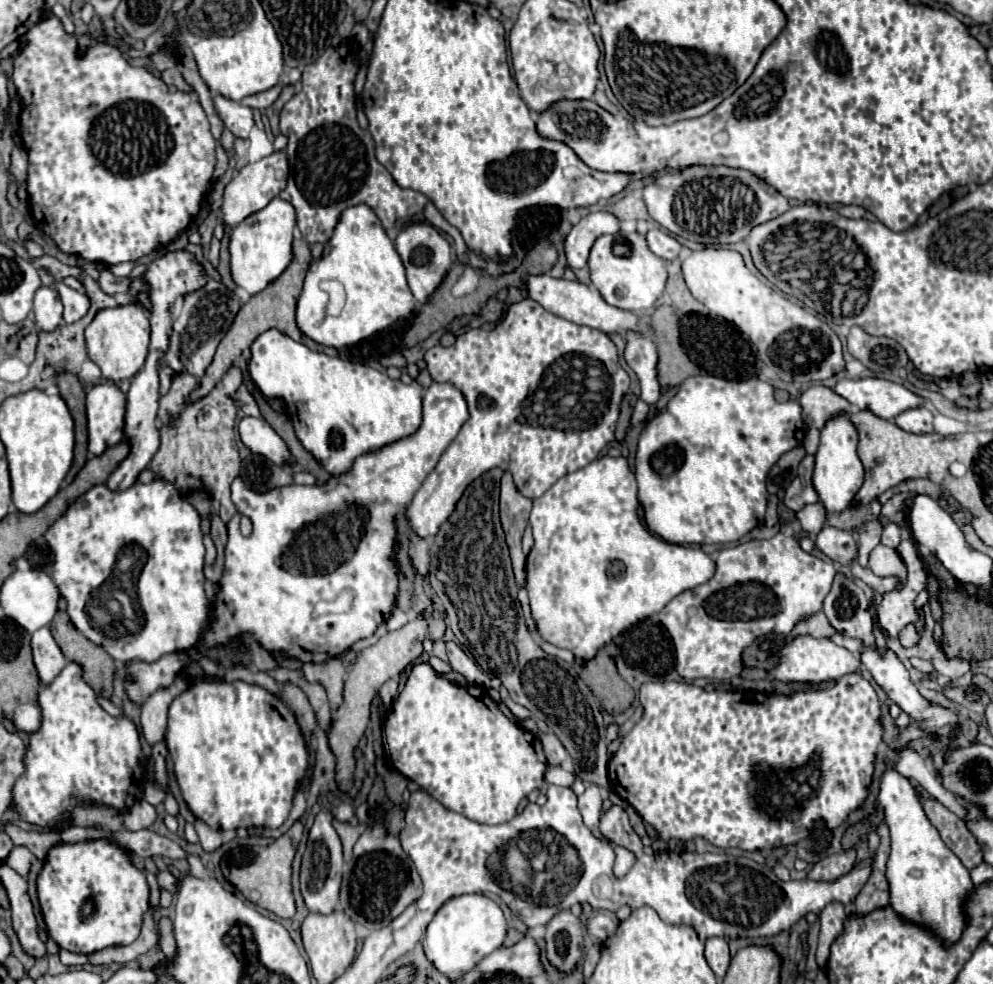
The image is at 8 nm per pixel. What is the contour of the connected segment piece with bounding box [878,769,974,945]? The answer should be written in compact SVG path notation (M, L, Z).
M888 769L884 773L878 801L884 807L886 825L892 839L892 851L886 871L892 909L912 923L930 927L946 945L956 943L966 925L962 911L964 895L974 887L968 869L944 845L936 827L928 821L916 791L896 769Z

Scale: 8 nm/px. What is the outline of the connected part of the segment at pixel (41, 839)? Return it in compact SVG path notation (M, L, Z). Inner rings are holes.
M6 823L4 831L10 835L10 839L14 841L14 845L26 845L40 861L44 861L48 849L56 843L60 843L60 835L54 831L48 833L38 833L38 831L22 831L20 827Z

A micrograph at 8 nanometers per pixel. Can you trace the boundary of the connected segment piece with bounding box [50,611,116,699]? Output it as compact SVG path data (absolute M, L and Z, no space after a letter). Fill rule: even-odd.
M58 611L50 623L52 637L56 639L58 647L62 649L64 657L78 663L82 667L84 681L106 699L112 695L112 683L114 683L114 659L96 643L84 639L80 631L72 625L66 613Z

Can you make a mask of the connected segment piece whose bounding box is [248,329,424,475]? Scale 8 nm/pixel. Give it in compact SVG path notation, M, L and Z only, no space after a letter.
M276 329L260 333L256 341L250 345L250 351L252 351L252 357L248 361L250 377L254 379L264 397L282 399L286 403L296 437L300 439L304 449L308 449L312 457L332 475L346 473L358 455L376 451L388 443L412 435L420 427L424 389L416 381L404 385L400 379L390 379L384 371L312 351L306 345L290 339L288 335Z

